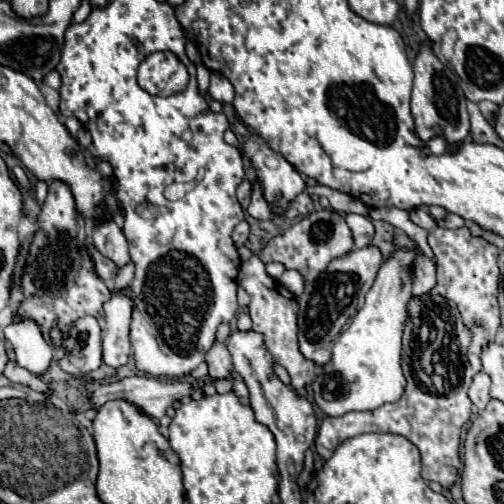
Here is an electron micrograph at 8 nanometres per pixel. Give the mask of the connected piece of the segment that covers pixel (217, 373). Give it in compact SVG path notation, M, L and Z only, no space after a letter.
M214 342L214 346L206 352L206 362L208 362L208 370L210 376L214 380L218 378L232 378L232 356L226 348L226 344L222 342Z

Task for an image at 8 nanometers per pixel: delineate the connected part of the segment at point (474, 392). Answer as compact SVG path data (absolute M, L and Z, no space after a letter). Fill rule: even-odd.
M478 372L478 374L474 376L474 380L472 380L470 390L468 390L468 396L470 396L472 404L474 404L478 410L486 408L486 404L488 404L488 400L490 400L488 392L490 392L490 376L488 376L486 372Z

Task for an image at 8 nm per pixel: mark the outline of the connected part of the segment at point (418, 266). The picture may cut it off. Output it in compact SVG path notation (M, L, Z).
M420 256L414 264L414 288L412 292L416 296L424 296L428 294L434 286L436 286L436 266L426 258L426 256Z

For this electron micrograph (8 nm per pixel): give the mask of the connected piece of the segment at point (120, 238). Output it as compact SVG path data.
M104 222L104 224L94 226L94 246L106 258L110 258L118 270L130 262L130 250L128 250L126 236L122 234L116 222Z

